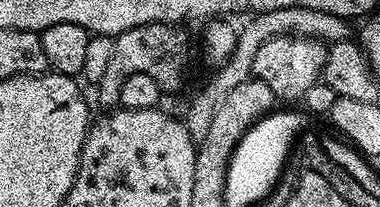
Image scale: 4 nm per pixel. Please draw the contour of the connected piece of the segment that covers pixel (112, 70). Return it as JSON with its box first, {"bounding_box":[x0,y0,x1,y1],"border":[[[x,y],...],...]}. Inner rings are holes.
{"bounding_box":[97,23,191,109],"border":[[[146,23],[114,36],[115,52],[109,57],[105,77],[97,81],[103,109],[118,104],[121,85],[125,85],[125,77],[133,77],[133,73],[149,73],[164,92],[177,90],[187,75],[187,62],[191,59],[191,43],[183,30],[182,26],[173,23]]]}

